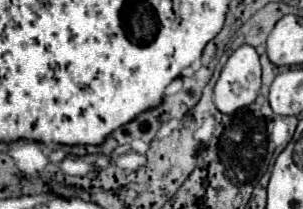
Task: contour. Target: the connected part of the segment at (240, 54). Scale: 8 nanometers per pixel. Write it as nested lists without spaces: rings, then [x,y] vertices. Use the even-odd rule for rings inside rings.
[[[241,46],[227,60],[215,84],[213,102],[219,112],[233,114],[235,110],[253,104],[253,100],[259,94],[259,86],[261,86],[259,56],[255,48]]]

